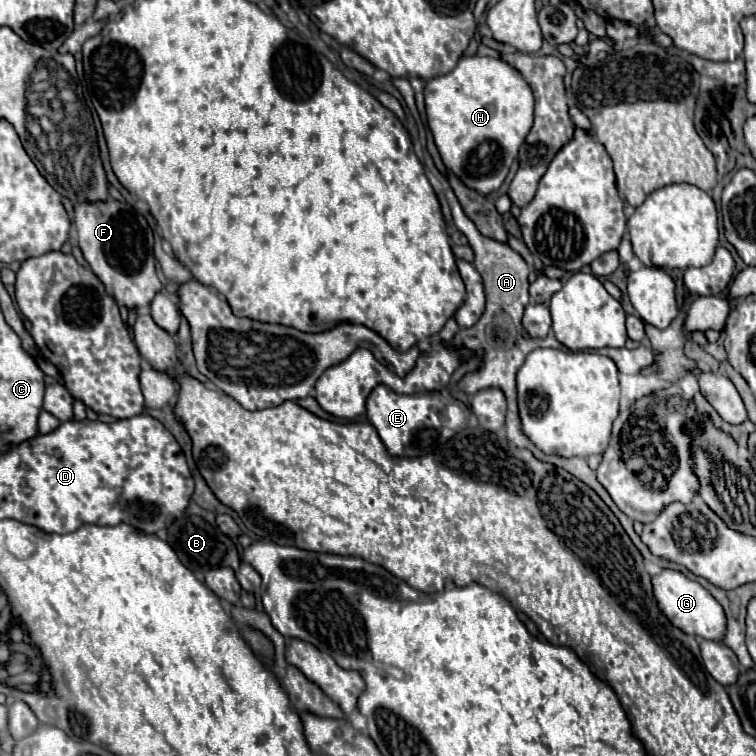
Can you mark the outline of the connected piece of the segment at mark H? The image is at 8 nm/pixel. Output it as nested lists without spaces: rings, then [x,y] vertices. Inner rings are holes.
[[[462,57],[456,69],[426,83],[424,97],[428,127],[446,169],[482,195],[498,191],[534,119],[534,97],[524,77],[494,57]]]

